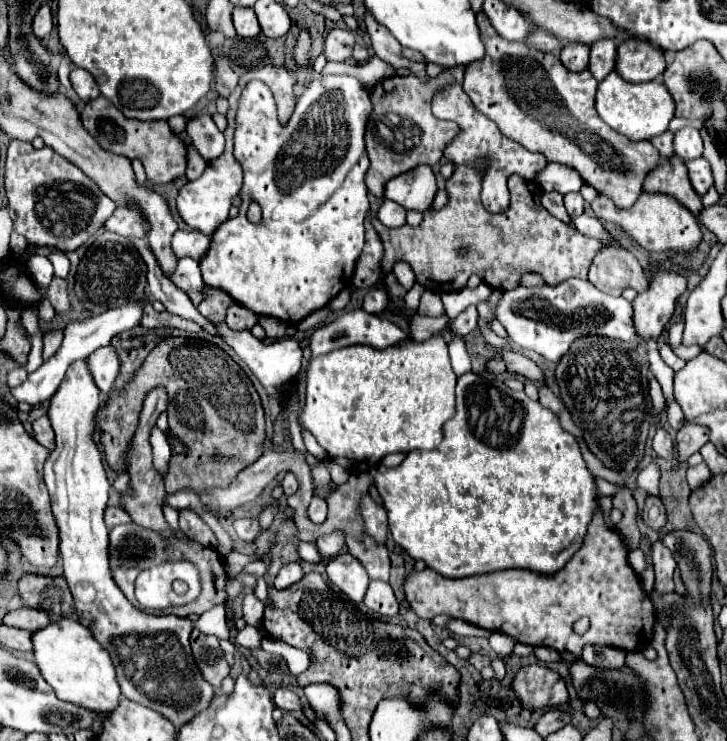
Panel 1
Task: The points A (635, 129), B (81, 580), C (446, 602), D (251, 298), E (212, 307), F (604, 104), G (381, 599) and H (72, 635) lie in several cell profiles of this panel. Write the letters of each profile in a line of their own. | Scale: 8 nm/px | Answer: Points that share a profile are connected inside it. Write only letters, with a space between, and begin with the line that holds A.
A F
B
C
D
E
G
H

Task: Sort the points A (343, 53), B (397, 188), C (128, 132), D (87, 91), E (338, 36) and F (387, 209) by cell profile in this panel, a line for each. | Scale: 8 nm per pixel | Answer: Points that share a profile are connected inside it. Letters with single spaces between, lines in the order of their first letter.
A E
B
C
D
F

